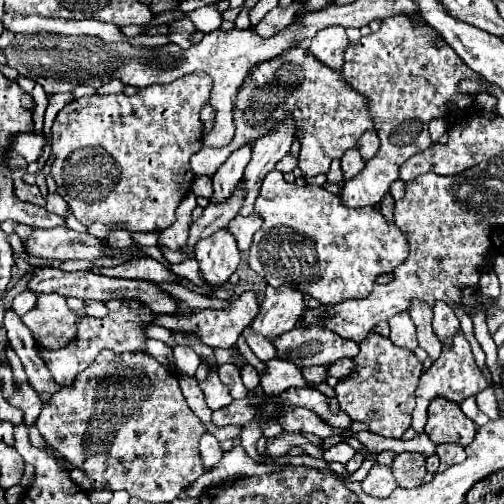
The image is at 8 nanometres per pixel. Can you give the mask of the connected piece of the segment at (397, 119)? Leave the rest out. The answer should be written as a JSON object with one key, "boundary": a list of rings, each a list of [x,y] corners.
{"boundary":[[[403,15],[383,19],[377,33],[361,37],[359,45],[349,45],[345,51],[343,77],[359,95],[365,95],[369,115],[381,139],[377,155],[365,163],[359,175],[343,183],[341,203],[351,209],[377,207],[377,203],[381,203],[399,175],[399,165],[431,145],[429,121],[447,113],[445,103],[451,101],[459,109],[471,107],[475,97],[459,93],[459,81],[479,79],[447,43],[439,47],[433,45],[429,25],[413,25]]]}

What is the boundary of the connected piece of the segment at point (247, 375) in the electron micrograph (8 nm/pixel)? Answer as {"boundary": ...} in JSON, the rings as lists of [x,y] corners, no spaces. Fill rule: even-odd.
{"boundary":[[[247,365],[247,367],[241,369],[241,377],[243,377],[243,383],[245,383],[245,387],[249,391],[254,390],[259,385],[259,374],[251,365]]]}

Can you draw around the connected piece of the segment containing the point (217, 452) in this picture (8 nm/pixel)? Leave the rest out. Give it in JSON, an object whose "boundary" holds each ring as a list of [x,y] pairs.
{"boundary":[[[203,433],[203,437],[199,439],[199,451],[201,451],[201,459],[203,459],[205,469],[215,467],[219,463],[219,459],[223,457],[219,441],[211,433]]]}

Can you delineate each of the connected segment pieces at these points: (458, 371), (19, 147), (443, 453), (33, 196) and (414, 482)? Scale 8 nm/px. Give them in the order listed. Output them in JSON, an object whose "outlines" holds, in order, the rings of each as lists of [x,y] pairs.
{"outlines":[[[[457,333],[453,337],[453,345],[451,347],[443,347],[441,357],[423,373],[423,377],[419,381],[417,405],[415,405],[415,411],[413,411],[413,425],[411,427],[415,429],[417,435],[423,433],[425,421],[427,421],[427,407],[429,407],[429,401],[433,401],[435,397],[443,397],[443,399],[447,399],[451,403],[461,403],[463,399],[467,399],[471,395],[477,395],[477,393],[481,393],[487,387],[489,387],[489,381],[481,373],[481,369],[475,365],[469,341],[463,337],[463,333]]],[[[25,133],[25,135],[19,135],[19,137],[13,139],[11,151],[21,153],[29,163],[33,163],[33,161],[37,161],[41,157],[43,145],[45,145],[45,135]]],[[[439,445],[437,447],[437,455],[443,463],[455,465],[455,463],[463,463],[465,459],[465,449],[459,445]]],[[[15,169],[13,171],[13,179],[15,179],[15,195],[25,201],[25,203],[33,203],[33,205],[39,205],[39,207],[45,207],[45,199],[41,197],[39,193],[39,187],[37,185],[25,185],[23,183],[23,175],[27,171],[25,169]]],[[[401,453],[395,457],[393,467],[391,467],[397,485],[403,489],[413,489],[419,487],[423,477],[425,477],[425,455],[421,453]]]]}

